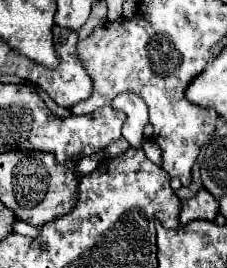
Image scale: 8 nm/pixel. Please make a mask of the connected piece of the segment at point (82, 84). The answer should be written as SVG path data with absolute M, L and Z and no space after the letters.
M55 25L53 41L61 63L55 69L41 71L41 87L57 105L69 109L91 95L91 77L87 77L87 71L83 69L83 65L79 65L79 57L75 51L77 33L59 29Z

